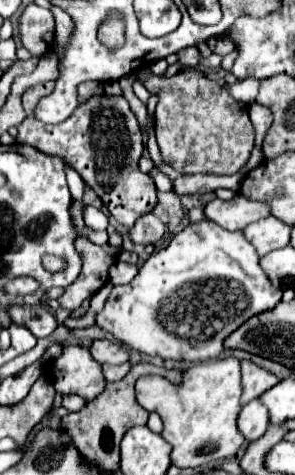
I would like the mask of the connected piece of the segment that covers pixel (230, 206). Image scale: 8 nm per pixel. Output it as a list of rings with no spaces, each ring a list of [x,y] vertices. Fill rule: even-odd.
[[[237,193],[229,201],[221,201],[221,199],[209,201],[205,205],[203,213],[209,221],[215,221],[217,225],[221,225],[227,231],[241,231],[249,223],[255,223],[255,221],[271,215],[269,205],[265,205],[261,201],[251,201],[251,199],[243,197],[241,193]]]

